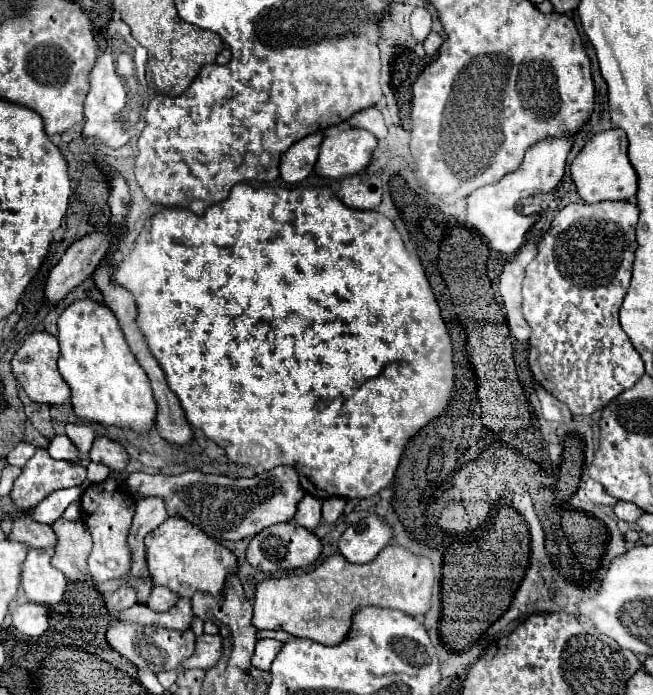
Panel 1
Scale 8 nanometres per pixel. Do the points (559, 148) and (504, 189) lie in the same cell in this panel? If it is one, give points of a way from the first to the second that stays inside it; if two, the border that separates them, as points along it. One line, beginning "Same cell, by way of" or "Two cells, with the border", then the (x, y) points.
Same cell, by way of (533, 170)

